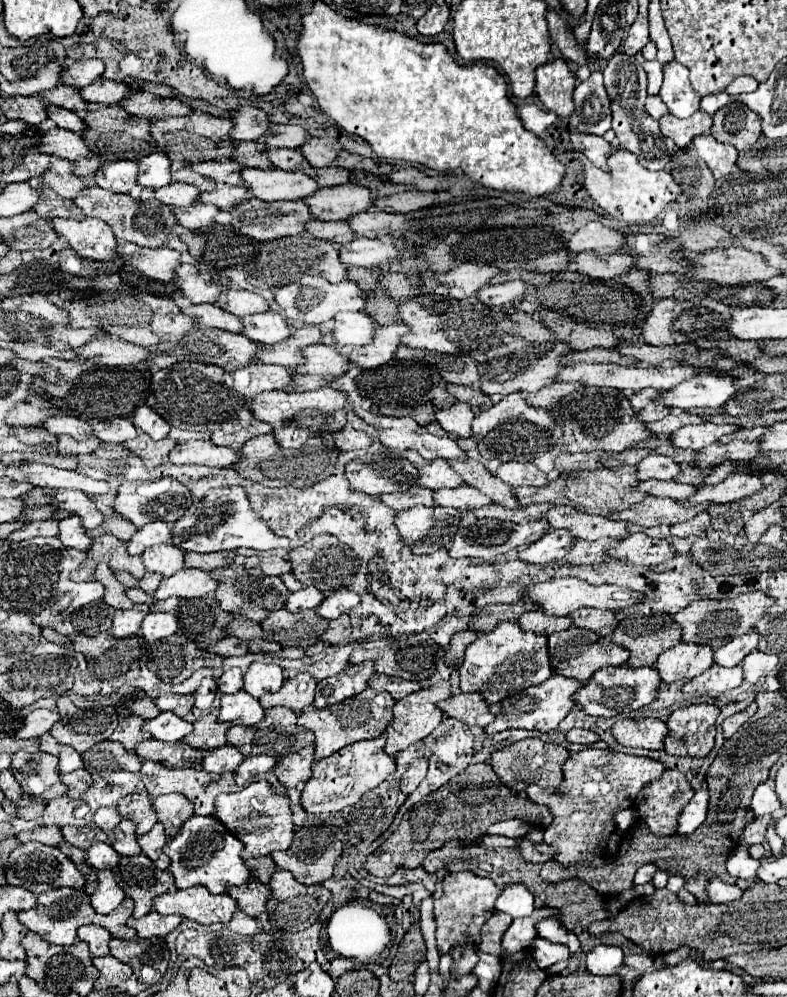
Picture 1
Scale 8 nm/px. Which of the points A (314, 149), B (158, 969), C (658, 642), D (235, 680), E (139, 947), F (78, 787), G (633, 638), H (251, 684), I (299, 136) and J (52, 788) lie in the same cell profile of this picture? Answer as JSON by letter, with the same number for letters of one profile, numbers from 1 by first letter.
{"A":1,"B":2,"C":3,"D":4,"E":2,"F":5,"G":3,"H":6,"I":7,"J":8}

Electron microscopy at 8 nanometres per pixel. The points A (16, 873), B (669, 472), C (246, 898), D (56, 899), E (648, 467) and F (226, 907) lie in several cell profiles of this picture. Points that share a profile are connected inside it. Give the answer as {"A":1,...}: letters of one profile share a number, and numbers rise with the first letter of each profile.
{"A":1,"B":2,"C":3,"D":4,"E":2,"F":5}

